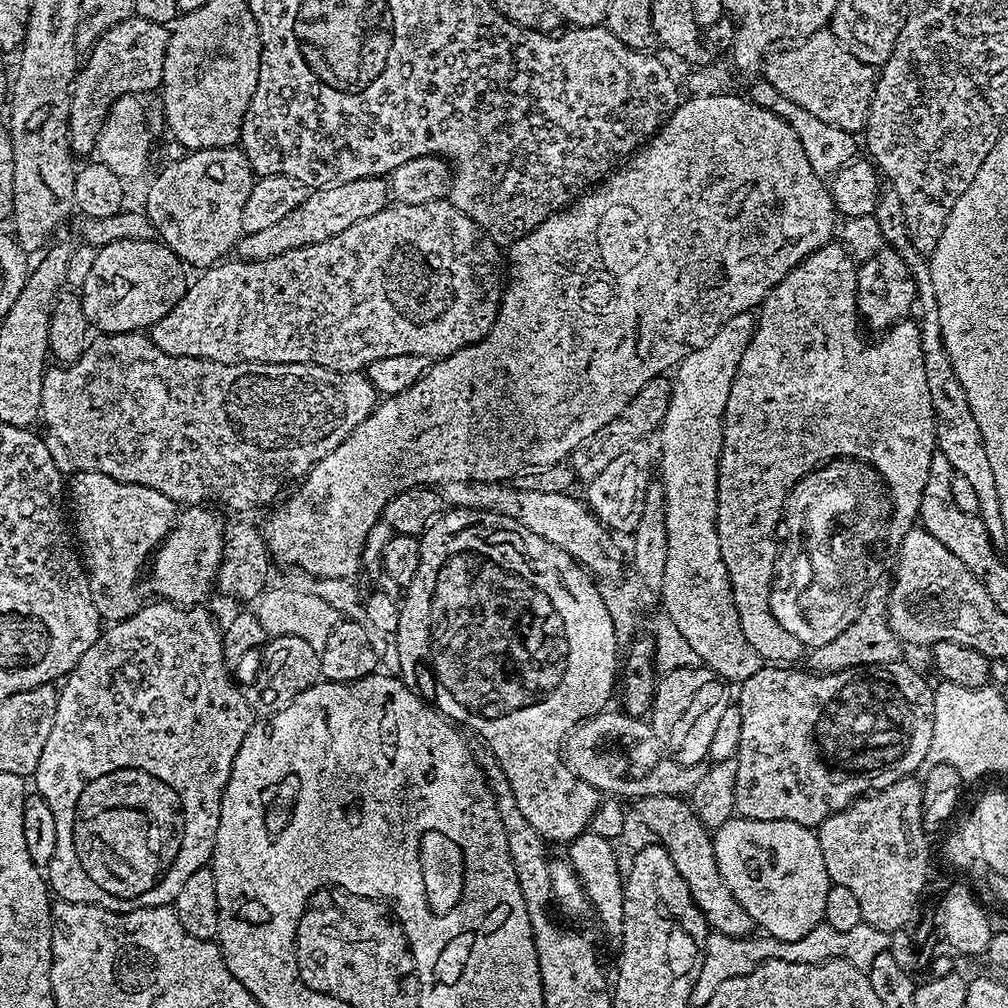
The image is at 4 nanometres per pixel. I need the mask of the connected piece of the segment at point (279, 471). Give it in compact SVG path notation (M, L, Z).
M143 331L100 334L97 337L96 341L93 339L85 347L84 352L73 364L45 367L41 378L39 410L42 423L44 422L48 427L47 431L54 438L58 438L60 448L72 455L77 469L101 472L123 484L153 488L167 500L180 506L225 504L228 508L260 508L263 504L270 503L283 490L287 480L299 481L316 463L325 445L337 438L349 436L372 413L372 409L378 403L378 393L372 389L372 383L368 381L363 371L335 372L317 364L254 364L251 362L223 364L213 360L203 360L197 356L171 356L163 352L153 342L151 335Z

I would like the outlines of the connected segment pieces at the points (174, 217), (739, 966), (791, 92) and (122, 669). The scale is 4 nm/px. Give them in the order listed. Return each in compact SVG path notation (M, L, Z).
M236 146L197 148L184 155L188 156L166 165L157 174L156 181L148 188L143 211L164 247L169 248L185 265L193 264L196 270L203 270L221 263L235 249L236 241L242 235L242 206L246 206L246 198L250 198L254 173L243 151Z
M823 922L811 928L800 940L778 940L775 938L730 938L723 936L721 932L712 932L706 941L706 951L703 955L704 966L700 969L696 978L694 996L697 1001L703 1002L726 982L735 976L746 974L754 970L765 960L799 960L801 964L823 964L825 960L843 958L852 961L855 968L868 969L878 958L878 954L889 951L889 933L880 932L877 928L869 928L866 924L860 923L854 926L854 930L839 932Z
M831 30L810 32L798 43L801 44L784 48L781 52L773 51L765 59L763 79L815 117L842 131L859 133L866 123L868 106L872 102L874 68L853 56Z
M171 602L145 603L130 618L109 623L100 636L82 654L75 668L63 681L64 689L59 689L56 697L54 726L50 726L50 736L46 746L42 746L42 756L34 769L35 791L50 808L54 816L54 830L58 832L58 842L54 842L54 858L46 869L46 880L51 891L56 892L68 904L93 904L108 912L131 914L139 908L163 908L176 899L182 882L194 874L194 870L205 867L212 859L212 847L216 841L220 799L230 770L246 734L252 729L254 713L248 707L248 699L243 691L231 680L228 663L224 661L224 637L221 625L212 621L210 613L202 606L179 606Z

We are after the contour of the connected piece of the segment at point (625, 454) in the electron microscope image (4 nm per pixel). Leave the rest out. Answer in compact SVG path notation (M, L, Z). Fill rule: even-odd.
M639 442L618 454L606 470L586 484L588 498L586 504L593 515L605 528L613 533L636 531L639 518L643 514L643 502L646 498L647 484L654 479L654 452L647 448L647 443Z

